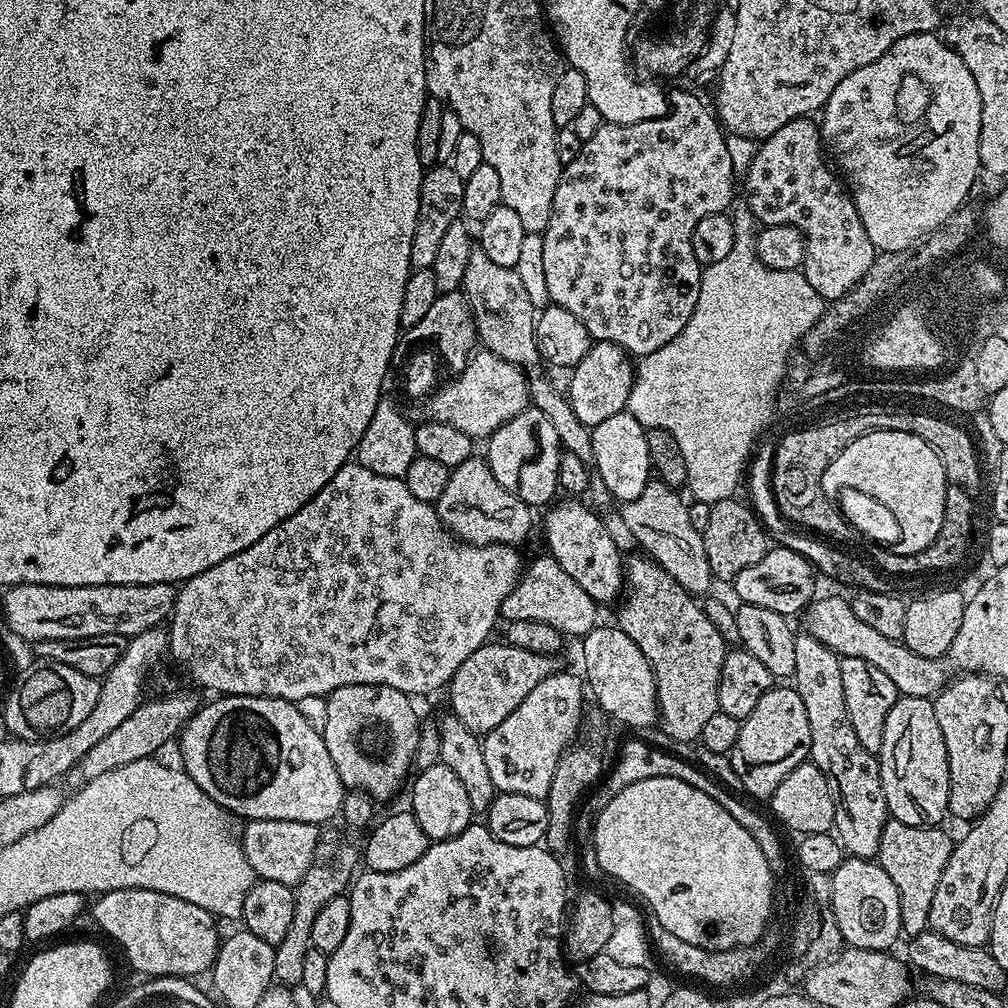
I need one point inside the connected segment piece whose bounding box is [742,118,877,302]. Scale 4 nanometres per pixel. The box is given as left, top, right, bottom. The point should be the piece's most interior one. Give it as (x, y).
(788, 182)

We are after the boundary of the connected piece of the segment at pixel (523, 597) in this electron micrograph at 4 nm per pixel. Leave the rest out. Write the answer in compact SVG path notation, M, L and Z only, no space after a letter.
M541 554L532 565L525 567L520 574L520 581L506 594L506 600L500 607L500 615L505 621L511 622L546 622L546 626L553 628L561 637L576 636L583 638L592 628L597 627L596 601L570 578L566 570L553 556Z

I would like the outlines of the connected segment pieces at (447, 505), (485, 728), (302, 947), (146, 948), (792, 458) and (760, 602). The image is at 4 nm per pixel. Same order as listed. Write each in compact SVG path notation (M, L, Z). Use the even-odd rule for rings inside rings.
M474 454L466 462L448 473L446 490L436 499L434 505L438 518L444 527L456 537L470 544L519 545L524 532L520 524L528 520L529 505L523 504L515 492L507 492L498 486L498 478L490 470L487 459Z
M489 642L474 650L446 685L451 715L457 716L466 730L486 734L494 730L520 705L522 698L558 670L555 655L531 652L507 642Z
M327 829L321 833L316 843L311 864L306 874L293 892L295 894L294 919L290 922L289 933L275 949L275 981L285 987L297 987L302 980L303 959L312 945L314 921L318 913L330 902L331 898L343 895L355 877L359 862L360 850L352 844L344 844L341 834L336 830Z
M127 888L102 892L95 897L96 905L91 905L90 916L96 919L96 924L112 940L120 943L124 956L140 972L145 972L148 978L194 978L211 969L220 949L222 932L216 929L217 917L212 916L202 906L194 906L194 902L186 902L182 898L174 898L174 894L162 894L158 890L142 890Z
M866 418L848 420L835 424L835 427L816 428L816 431L802 432L800 435L784 438L779 447L780 458L776 459L773 476L770 479L771 499L776 500L780 512L788 520L793 520L801 529L824 538L844 536L850 532L850 525L844 513L834 503L831 496L824 493L822 478L834 458L867 432L879 432L876 424L884 424L884 418ZM809 528L809 529L808 529ZM821 532L821 533L820 533Z
M772 546L760 562L747 567L736 576L734 586L737 601L750 606L766 606L766 610L774 610L792 618L795 617L795 612L803 613L817 595L816 578L818 579L818 576L813 564L802 554L783 546Z

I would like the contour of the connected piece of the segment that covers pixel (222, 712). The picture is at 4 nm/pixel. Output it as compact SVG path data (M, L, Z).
M217 695L209 704L201 703L178 737L184 772L233 817L244 816L245 821L289 820L327 825L327 820L340 816L346 789L342 778L338 778L338 770L334 770L334 758L326 750L321 729L317 725L315 728L296 708L299 707L293 701L273 696Z

